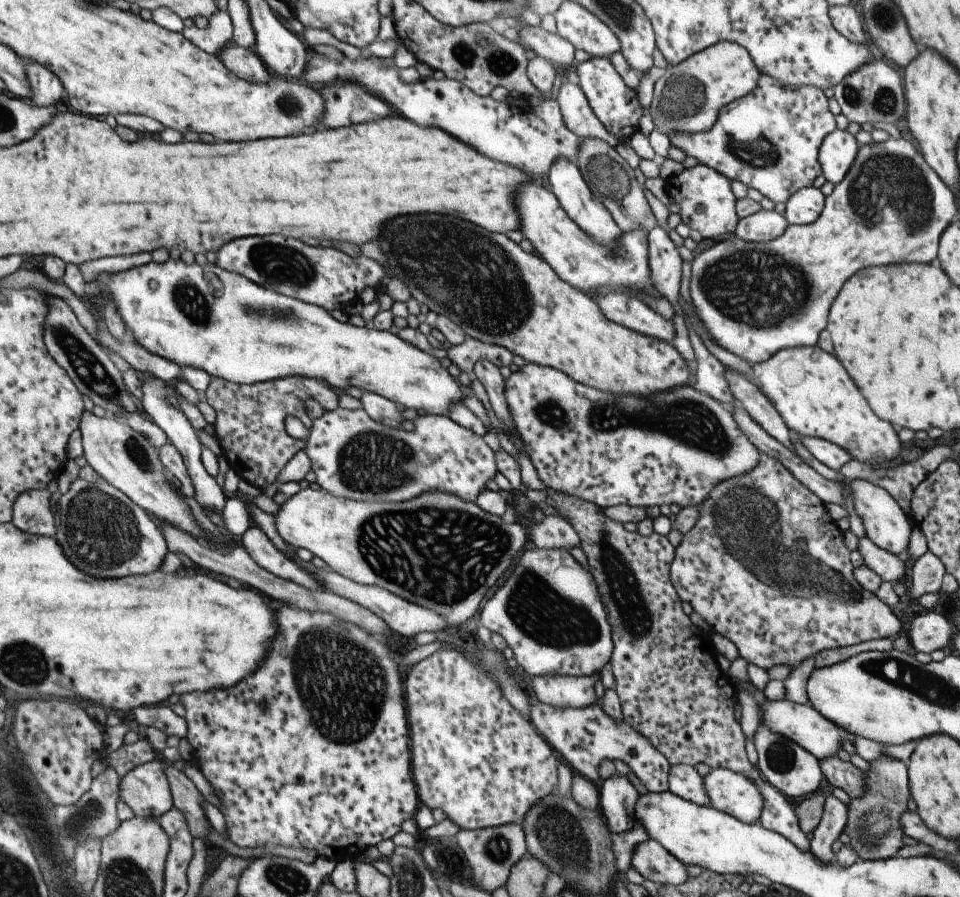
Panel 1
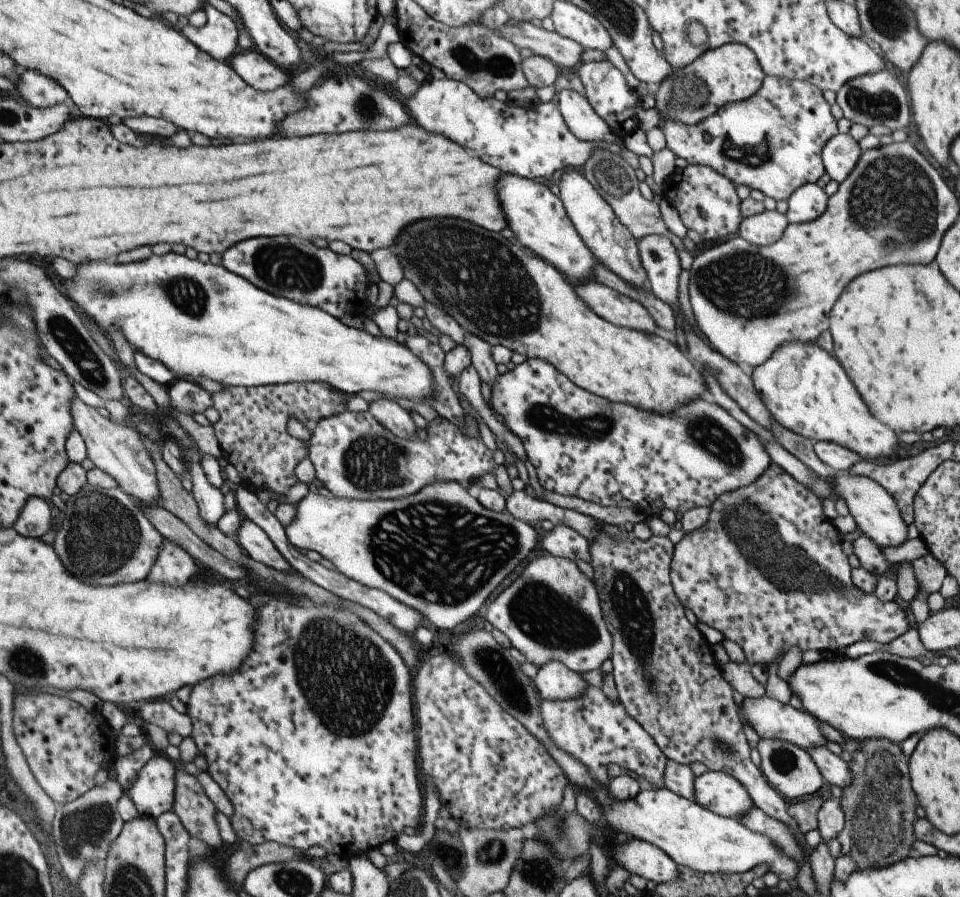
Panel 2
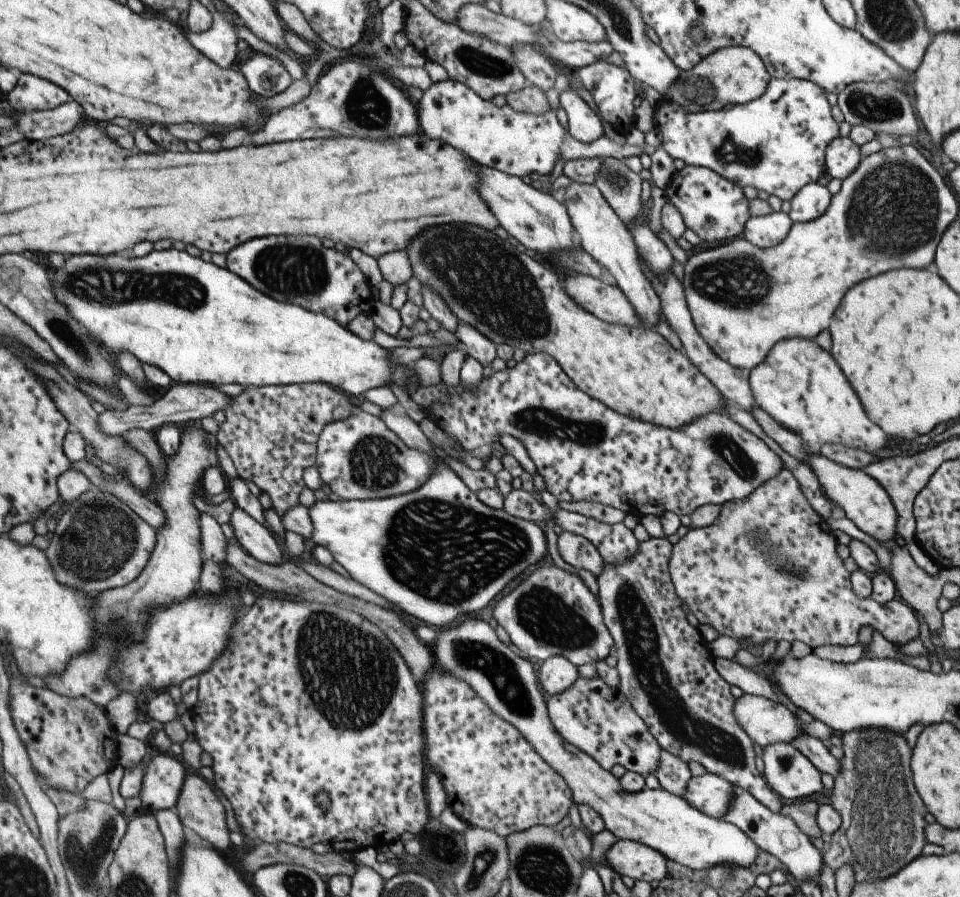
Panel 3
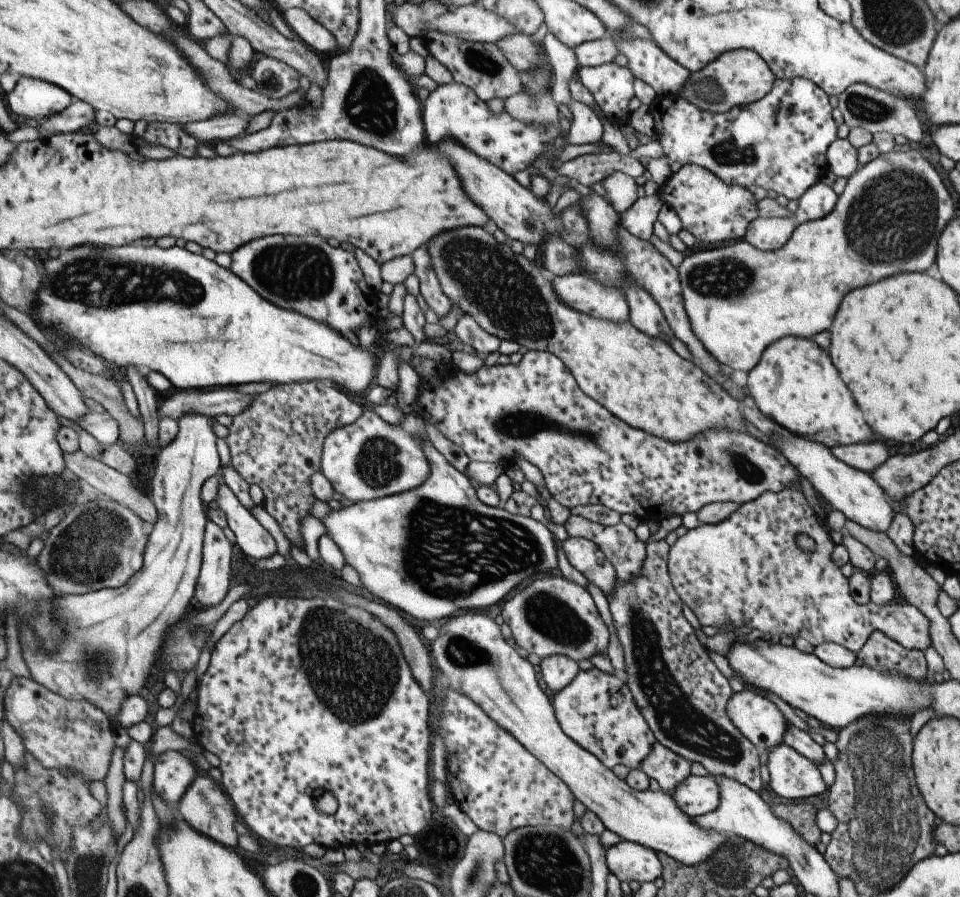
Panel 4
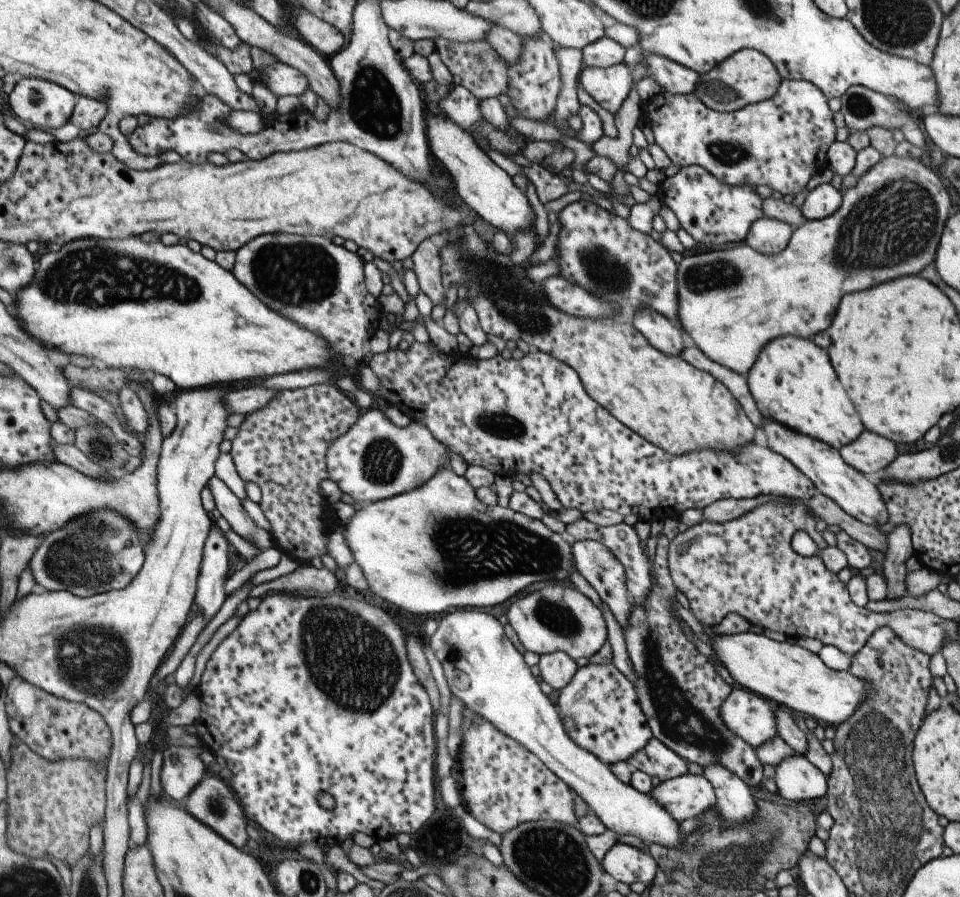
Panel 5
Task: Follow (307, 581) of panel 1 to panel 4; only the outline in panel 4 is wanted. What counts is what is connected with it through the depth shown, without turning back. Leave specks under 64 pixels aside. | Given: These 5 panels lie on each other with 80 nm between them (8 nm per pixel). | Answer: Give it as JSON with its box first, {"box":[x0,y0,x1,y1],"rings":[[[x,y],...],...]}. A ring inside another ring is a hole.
{"box":[216,478,275,560],"rings":[[[219,478],[216,497],[218,509],[223,512],[228,529],[236,538],[236,546],[242,550],[243,554],[255,560],[267,560],[275,556],[275,541],[257,523],[249,510],[247,510],[229,487]]]}

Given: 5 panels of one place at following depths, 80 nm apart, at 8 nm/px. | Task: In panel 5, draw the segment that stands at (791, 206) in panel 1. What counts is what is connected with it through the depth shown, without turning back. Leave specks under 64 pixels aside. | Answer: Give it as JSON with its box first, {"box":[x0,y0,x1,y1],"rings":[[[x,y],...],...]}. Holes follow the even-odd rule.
{"box":[800,183,842,221],"rings":[[[822,183],[807,193],[800,211],[807,221],[819,220],[835,212],[841,201],[842,193],[830,183]]]}

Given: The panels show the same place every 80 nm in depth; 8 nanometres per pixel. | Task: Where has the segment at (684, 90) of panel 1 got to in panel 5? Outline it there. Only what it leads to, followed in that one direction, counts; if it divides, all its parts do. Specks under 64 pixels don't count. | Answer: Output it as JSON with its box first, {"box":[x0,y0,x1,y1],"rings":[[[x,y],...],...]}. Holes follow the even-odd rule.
{"box":[693,49,781,113],"rings":[[[741,49],[715,65],[709,72],[699,75],[693,94],[707,108],[726,113],[770,99],[777,92],[781,79],[764,54],[753,49]]]}

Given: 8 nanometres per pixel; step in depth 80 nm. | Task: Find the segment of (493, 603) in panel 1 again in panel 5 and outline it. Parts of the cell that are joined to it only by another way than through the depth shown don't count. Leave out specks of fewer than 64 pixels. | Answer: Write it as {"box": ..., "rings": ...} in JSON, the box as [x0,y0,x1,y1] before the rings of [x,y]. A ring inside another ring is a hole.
{"box":[507,584,607,661],"rings":[[[571,584],[547,585],[543,590],[513,600],[507,608],[507,623],[515,631],[520,645],[538,655],[561,651],[574,661],[591,658],[607,638],[601,611]]]}

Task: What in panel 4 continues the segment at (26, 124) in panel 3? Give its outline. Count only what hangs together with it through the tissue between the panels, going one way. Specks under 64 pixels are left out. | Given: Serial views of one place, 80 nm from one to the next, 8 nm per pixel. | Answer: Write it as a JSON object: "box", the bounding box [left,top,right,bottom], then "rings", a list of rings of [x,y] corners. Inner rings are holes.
{"box":[33,99,94,137],"rings":[[[73,99],[71,104],[61,113],[57,113],[47,117],[43,121],[34,121],[33,126],[41,136],[45,137],[47,131],[53,134],[74,133],[82,131],[82,128],[87,128],[94,121],[94,110],[91,105],[79,99]]]}

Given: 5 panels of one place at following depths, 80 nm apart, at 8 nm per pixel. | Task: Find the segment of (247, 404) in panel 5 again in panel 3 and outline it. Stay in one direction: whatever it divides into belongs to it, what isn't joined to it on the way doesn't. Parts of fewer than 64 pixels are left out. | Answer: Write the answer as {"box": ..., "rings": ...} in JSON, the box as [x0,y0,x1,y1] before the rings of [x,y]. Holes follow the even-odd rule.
{"box":[96,384,231,437],"rings":[[[172,384],[167,392],[155,402],[150,402],[148,406],[129,406],[124,411],[111,411],[105,409],[98,414],[96,425],[100,431],[108,437],[121,435],[131,429],[143,429],[154,433],[159,426],[167,423],[175,423],[178,426],[189,420],[198,422],[205,416],[215,414],[217,410],[223,410],[230,402],[231,397],[224,392],[218,391],[213,385],[194,385],[194,384]]]}

